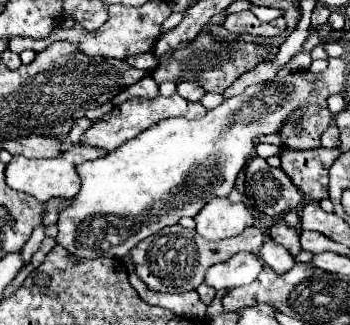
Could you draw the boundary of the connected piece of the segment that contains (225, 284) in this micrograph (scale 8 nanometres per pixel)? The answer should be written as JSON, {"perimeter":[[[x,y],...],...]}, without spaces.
{"perimeter":[[[237,253],[231,261],[213,265],[205,275],[205,285],[221,291],[247,285],[261,273],[261,263],[253,253]]]}

